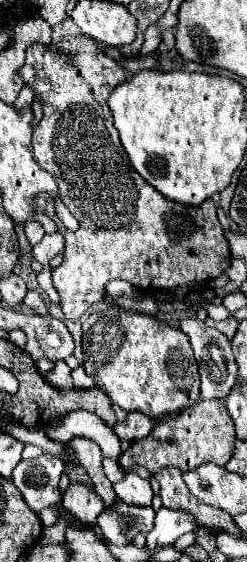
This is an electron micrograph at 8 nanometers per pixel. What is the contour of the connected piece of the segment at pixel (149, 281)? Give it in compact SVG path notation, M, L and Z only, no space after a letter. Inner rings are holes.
M79 34L63 38L59 44L31 44L27 48L27 60L17 74L43 104L43 120L33 132L33 158L55 178L61 202L79 220L79 230L75 232L63 228L59 222L59 232L65 236L65 260L51 270L53 288L61 294L59 306L65 318L73 322L81 318L87 308L105 296L105 282L115 278L127 280L139 290L157 292L193 280L209 282L229 268L231 252L217 220L215 202L209 198L199 208L171 202L153 190L129 164L107 106L109 92L125 82L127 74L119 62L105 56L93 38Z

